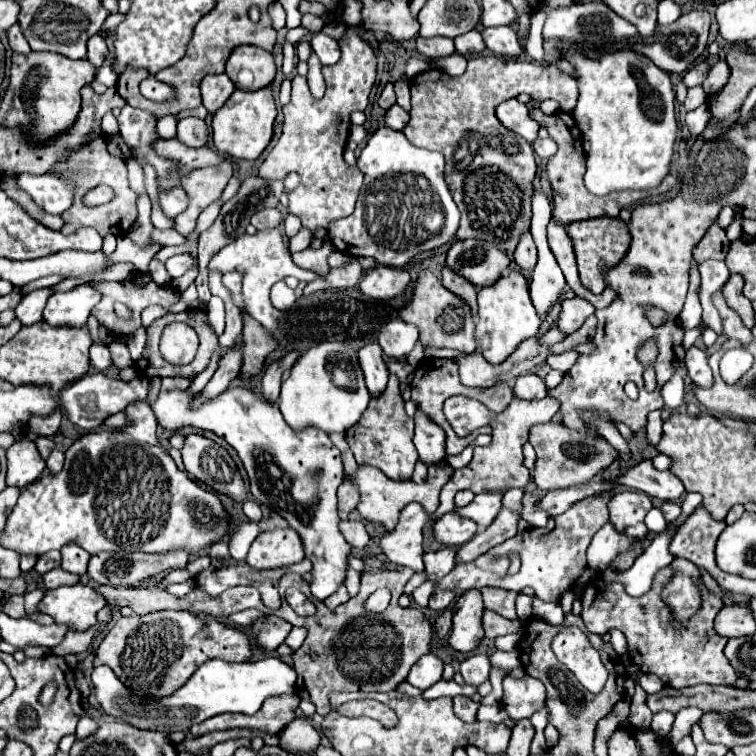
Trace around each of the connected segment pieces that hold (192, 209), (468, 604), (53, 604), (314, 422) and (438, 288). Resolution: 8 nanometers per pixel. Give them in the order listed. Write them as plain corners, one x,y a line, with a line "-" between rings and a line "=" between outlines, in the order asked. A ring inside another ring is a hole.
223,161
213,167
201,167
193,169
183,177
183,189
187,191
189,205
187,209
175,219
175,231
181,235
189,235
195,229
199,213
217,201
227,185
227,181
233,177
233,165
231,161
=
477,589
463,593
453,607
453,629
449,635
449,645
459,653
473,651
483,639
483,599
=
71,585
49,589
39,601
39,611
53,617
55,623
67,625
71,631
87,631
97,623
97,613
105,607
103,597
89,585
=
323,341
297,359
289,377
281,385
277,403
285,421
293,429
305,429
309,425
319,427
325,433
345,433
359,421
369,399
371,395
365,387
357,351
339,341
=
421,269
417,279
411,283
411,299
405,303
403,309
399,309
399,317
407,323
413,323
419,329
419,341
429,347
445,347
445,349
457,349
465,355
473,353
477,349
475,343
475,319
471,315
469,305
455,293
451,293
439,277
435,277
431,271

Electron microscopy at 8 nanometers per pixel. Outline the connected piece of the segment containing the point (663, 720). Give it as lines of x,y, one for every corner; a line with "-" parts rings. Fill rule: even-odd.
659,711
659,713
655,713
655,715
653,715
651,729
653,729
659,737
665,737
665,735
671,731
673,719
675,719
675,715
673,715
671,711

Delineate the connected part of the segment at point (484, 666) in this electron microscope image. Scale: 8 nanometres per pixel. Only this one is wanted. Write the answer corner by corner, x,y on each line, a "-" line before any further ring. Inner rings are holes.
473,655
469,659
465,659
461,663
461,673
465,677
465,683
471,683
471,685
481,685
488,680
490,672
490,661
488,655
-
465,663
469,665
465,669

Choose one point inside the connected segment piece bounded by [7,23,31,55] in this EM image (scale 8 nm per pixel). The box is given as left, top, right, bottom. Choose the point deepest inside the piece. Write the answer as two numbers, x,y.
18,43

